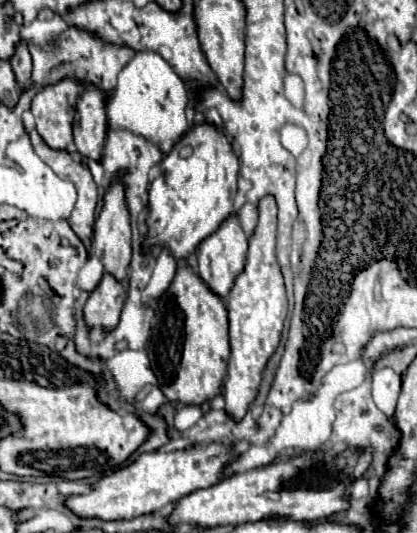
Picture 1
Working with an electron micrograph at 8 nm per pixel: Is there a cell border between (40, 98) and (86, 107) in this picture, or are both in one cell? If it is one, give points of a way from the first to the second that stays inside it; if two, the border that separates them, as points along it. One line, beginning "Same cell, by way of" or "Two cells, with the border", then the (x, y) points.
Two cells, with the border (73, 146), (74, 136), (72, 133), (72, 125), (74, 122), (76, 112), (76, 103), (77, 100), (80, 98), (82, 88)

